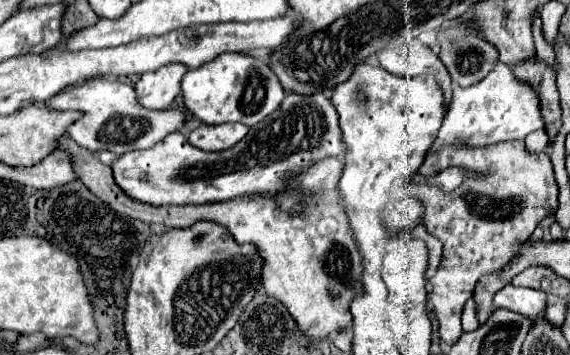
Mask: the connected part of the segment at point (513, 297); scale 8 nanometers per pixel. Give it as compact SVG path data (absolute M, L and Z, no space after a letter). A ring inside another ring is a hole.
M507 284L499 292L495 292L493 298L495 306L503 306L507 310L521 312L525 316L537 316L537 312L545 308L545 302L547 302L545 292L537 292L531 288L517 288L513 284Z

